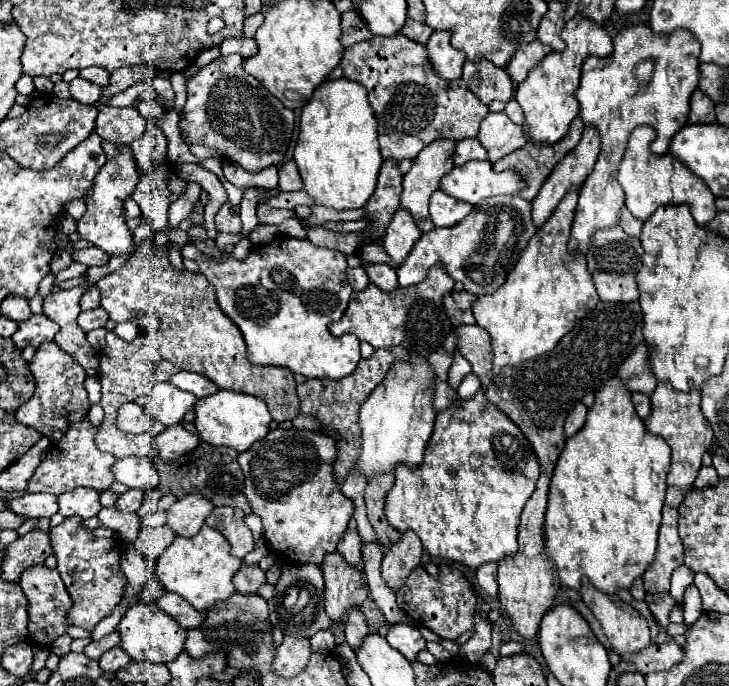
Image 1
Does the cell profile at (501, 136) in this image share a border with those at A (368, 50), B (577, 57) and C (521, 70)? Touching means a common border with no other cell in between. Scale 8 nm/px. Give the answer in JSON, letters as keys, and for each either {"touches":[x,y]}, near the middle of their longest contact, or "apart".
{"A":{"touches":[480,123]},"B":{"touches":[523,133]},"C":"apart"}

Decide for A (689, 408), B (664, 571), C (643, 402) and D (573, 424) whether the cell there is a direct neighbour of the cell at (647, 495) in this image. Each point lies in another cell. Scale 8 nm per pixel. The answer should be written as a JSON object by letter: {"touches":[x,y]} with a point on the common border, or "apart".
{"A":{"touches":[666,444]},"B":{"touches":[657,540]},"C":{"touches":[635,408]},"D":{"touches":[582,427]}}

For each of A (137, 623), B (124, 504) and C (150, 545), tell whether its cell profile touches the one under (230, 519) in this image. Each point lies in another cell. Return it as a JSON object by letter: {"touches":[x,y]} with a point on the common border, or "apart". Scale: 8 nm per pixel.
{"A":"apart","B":"apart","C":"apart"}

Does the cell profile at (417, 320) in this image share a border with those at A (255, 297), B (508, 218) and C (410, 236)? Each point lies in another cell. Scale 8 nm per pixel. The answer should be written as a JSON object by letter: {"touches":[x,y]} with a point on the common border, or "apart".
{"A":{"touches":[339,320]},"B":{"touches":[428,273]},"C":"apart"}

